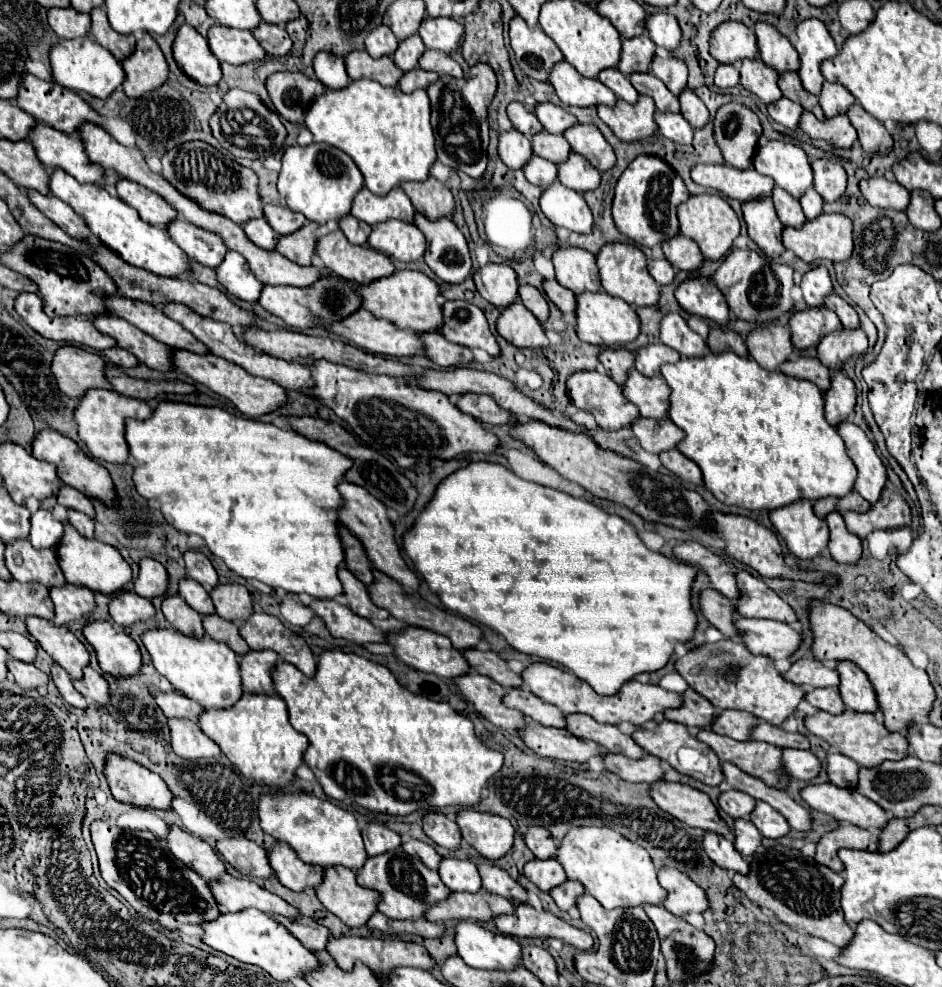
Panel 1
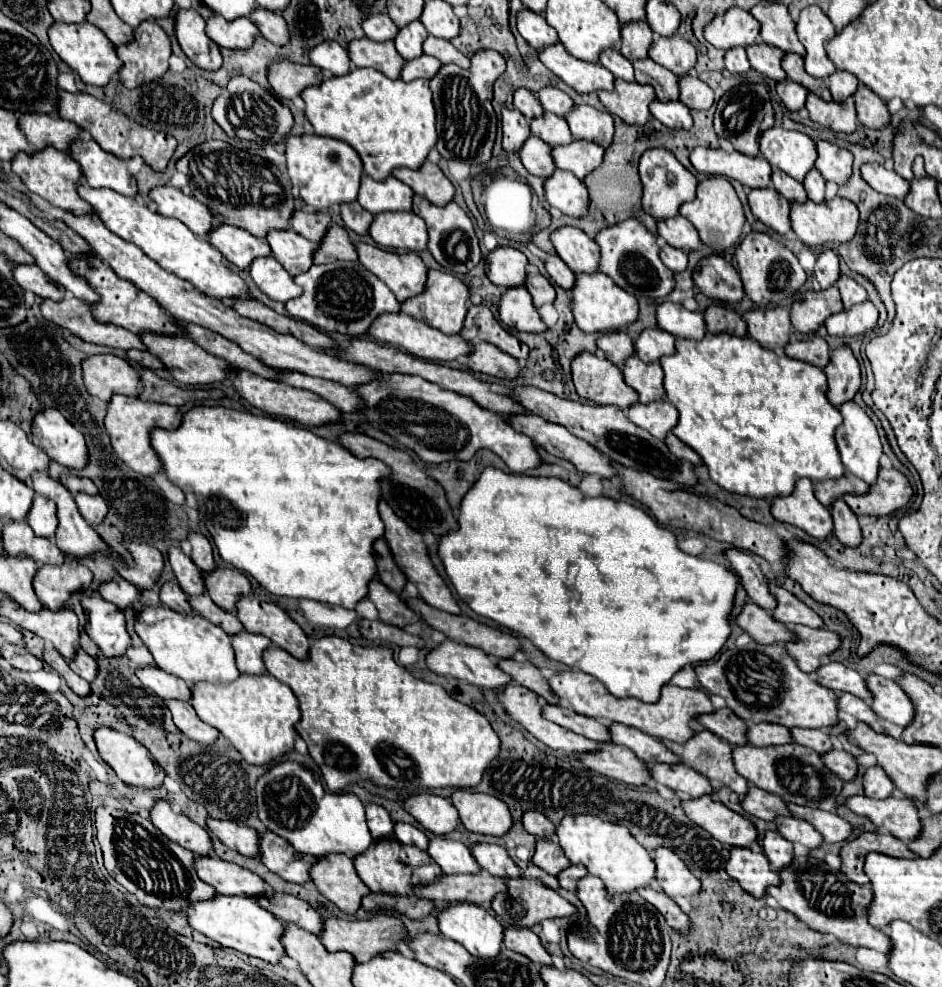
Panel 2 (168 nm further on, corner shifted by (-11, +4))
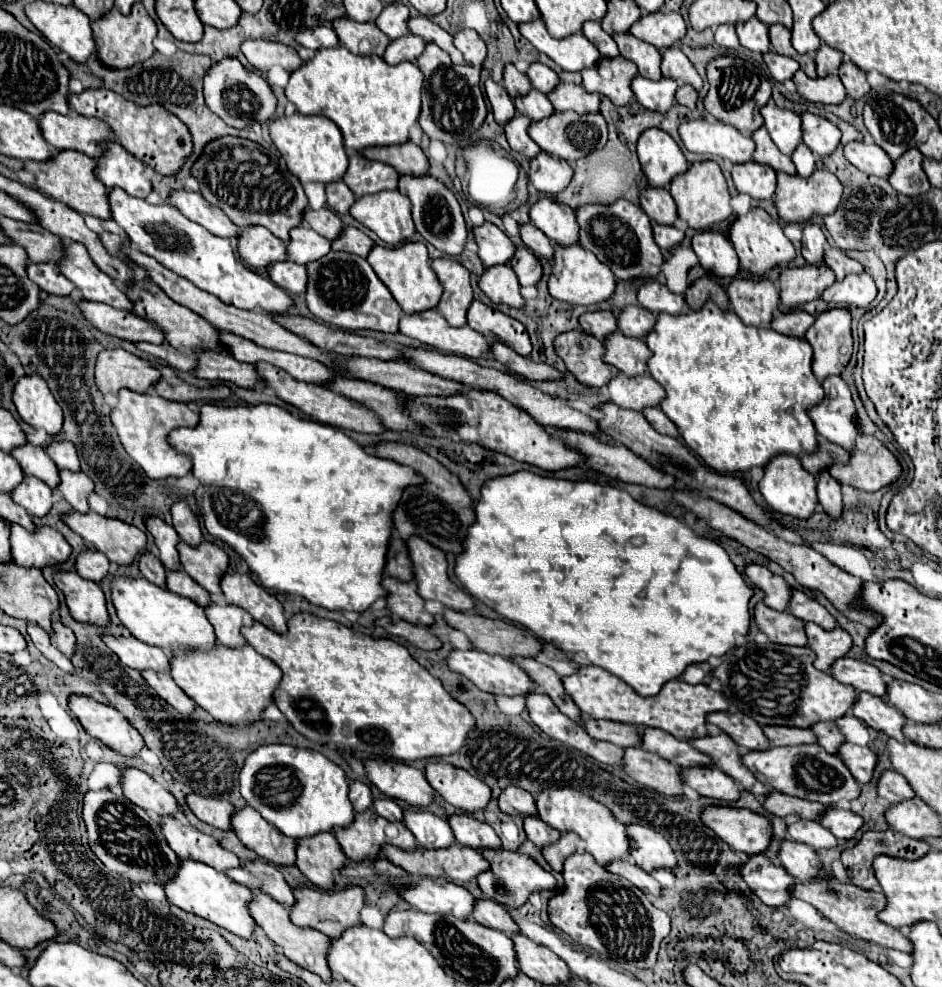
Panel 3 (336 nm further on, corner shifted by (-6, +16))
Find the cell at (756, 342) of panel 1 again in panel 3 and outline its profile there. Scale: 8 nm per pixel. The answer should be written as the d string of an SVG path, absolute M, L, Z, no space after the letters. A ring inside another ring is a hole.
M732 280L728 286L732 310L738 318L756 328L768 328L780 304L780 294L768 280Z

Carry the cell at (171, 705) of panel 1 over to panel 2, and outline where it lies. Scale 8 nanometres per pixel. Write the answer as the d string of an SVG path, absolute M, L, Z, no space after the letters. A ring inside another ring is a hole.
M157 666L139 668L135 674L139 676L139 680L145 688L153 690L163 700L191 700L189 686L183 680L179 680L177 676L171 676Z

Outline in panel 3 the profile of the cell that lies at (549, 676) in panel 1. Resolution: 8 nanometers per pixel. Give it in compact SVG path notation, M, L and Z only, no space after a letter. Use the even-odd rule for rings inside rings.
M582 666L570 676L562 678L566 694L574 700L578 708L582 708L584 714L590 714L592 718L604 718L604 720L616 720L616 722L630 722L638 726L652 726L660 728L664 732L670 732L672 736L680 740L688 738L700 738L706 736L706 714L714 710L726 710L728 702L726 698L712 690L708 684L686 684L682 680L670 680L662 686L662 690L656 696L644 698L636 694L626 682L612 676L610 672L598 668L598 666Z

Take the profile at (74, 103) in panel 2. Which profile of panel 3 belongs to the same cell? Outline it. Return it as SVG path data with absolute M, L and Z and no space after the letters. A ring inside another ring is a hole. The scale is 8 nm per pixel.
M88 88L82 94L70 94L68 106L82 116L102 118L110 126L116 142L120 142L132 156L144 164L150 164L160 174L174 174L182 166L182 160L192 152L192 138L188 128L160 104L142 108L106 88Z

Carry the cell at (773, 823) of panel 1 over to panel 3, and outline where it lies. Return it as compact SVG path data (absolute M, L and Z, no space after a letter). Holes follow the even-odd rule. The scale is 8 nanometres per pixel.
M798 818L796 822L788 824L788 834L792 840L796 842L802 842L802 844L808 844L810 848L814 850L820 850L820 848L834 848L838 844L836 836L832 832L828 832L820 822L816 820L804 820L804 818Z

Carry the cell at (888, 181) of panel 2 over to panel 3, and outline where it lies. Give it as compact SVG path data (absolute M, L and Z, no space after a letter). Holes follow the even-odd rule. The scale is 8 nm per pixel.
M850 142L844 146L844 156L858 170L872 174L872 176L878 176L878 178L888 178L894 170L892 160L874 142Z

